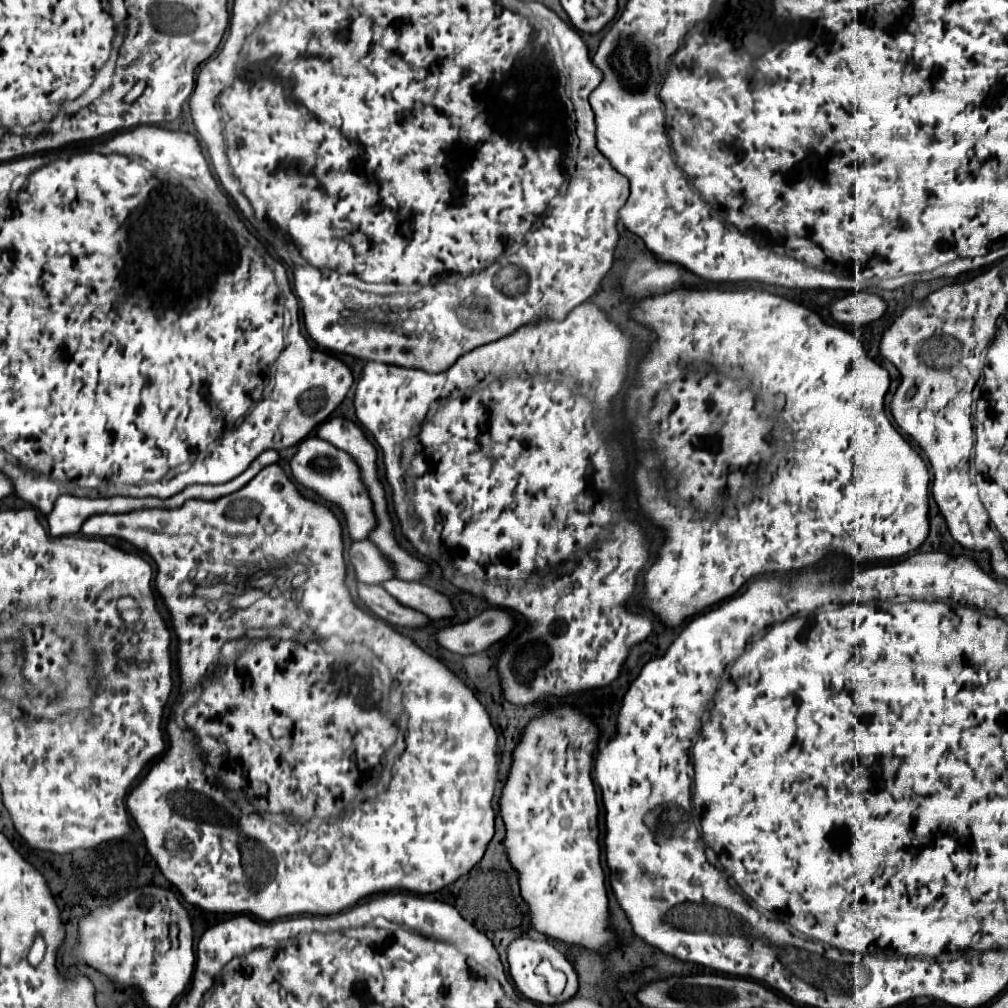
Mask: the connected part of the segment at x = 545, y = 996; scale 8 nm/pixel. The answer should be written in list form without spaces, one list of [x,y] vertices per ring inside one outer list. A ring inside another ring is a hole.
[[[518,937],[518,939],[514,939],[514,941],[510,943],[510,947],[508,947],[508,963],[510,963],[510,975],[512,975],[512,979],[514,979],[516,987],[518,987],[518,991],[520,991],[526,999],[530,999],[530,1001],[534,1001],[534,1003],[538,1003],[538,1005],[564,1003],[564,1001],[568,1001],[570,997],[574,997],[576,991],[578,991],[578,977],[576,977],[574,967],[568,963],[568,959],[566,959],[560,951],[556,951],[556,949],[554,949],[550,943],[546,943],[546,941],[534,941],[534,939],[526,939],[526,937]],[[542,959],[548,959],[548,961],[552,963],[554,969],[566,973],[566,977],[568,977],[566,989],[564,989],[564,993],[562,993],[560,997],[552,997],[552,995],[548,993],[546,979],[534,973],[536,965],[538,965]]]

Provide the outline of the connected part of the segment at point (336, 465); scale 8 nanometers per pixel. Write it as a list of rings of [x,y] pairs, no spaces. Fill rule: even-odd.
[[[312,435],[312,437],[306,437],[298,445],[298,453],[290,461],[290,469],[292,469],[292,475],[298,483],[312,489],[322,499],[336,503],[344,511],[344,515],[348,519],[348,531],[354,541],[362,541],[362,539],[370,537],[370,533],[376,529],[378,521],[374,515],[372,499],[370,499],[370,495],[366,495],[368,489],[362,483],[360,467],[356,465],[356,461],[348,453],[342,453],[342,449]]]

